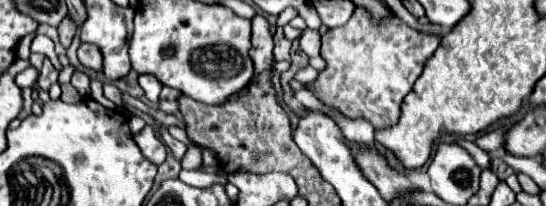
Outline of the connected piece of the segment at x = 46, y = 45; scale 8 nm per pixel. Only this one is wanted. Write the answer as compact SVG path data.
M37 35L37 37L33 39L31 51L33 51L33 53L43 53L43 55L49 57L49 59L51 59L51 55L55 55L55 51L53 51L53 41L51 41L49 37L45 37L45 35Z

